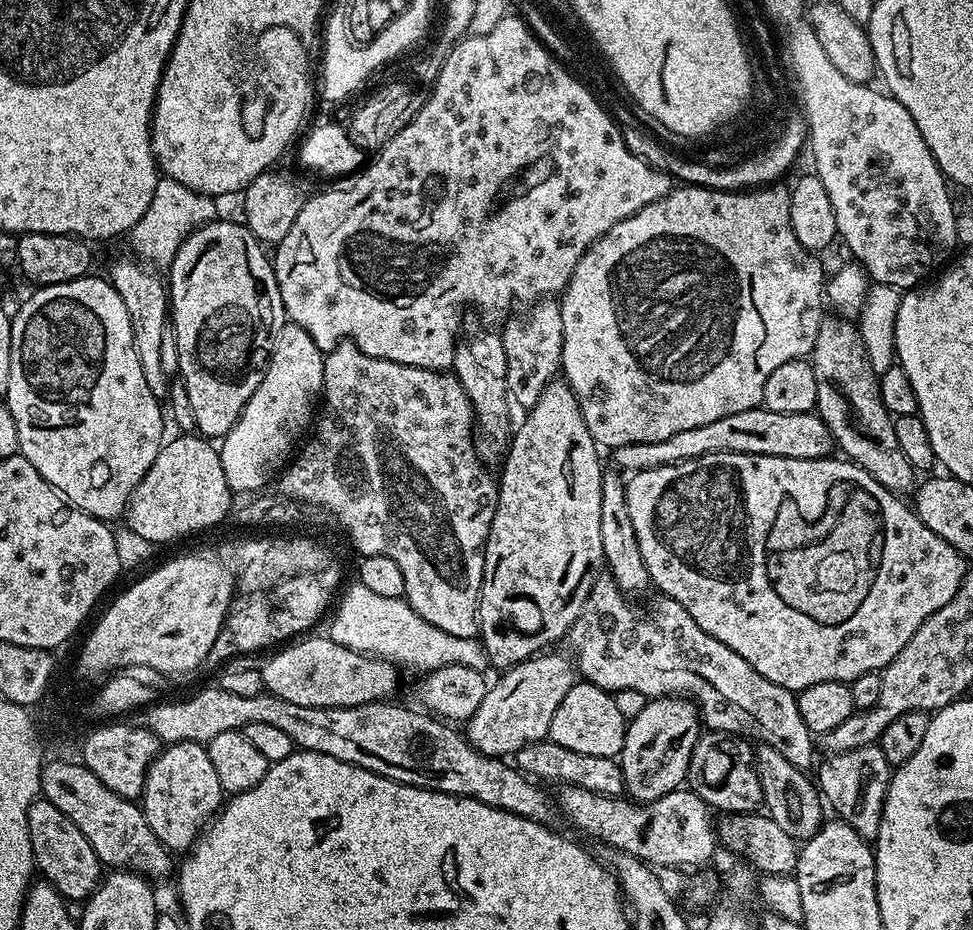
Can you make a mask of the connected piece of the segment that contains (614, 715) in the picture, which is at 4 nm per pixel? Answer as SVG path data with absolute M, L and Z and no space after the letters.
M578 682L562 698L562 706L558 706L558 711L554 713L554 722L550 722L549 737L558 746L566 746L566 750L578 750L578 754L598 754L599 756L619 757L624 745L624 730L626 721L622 710L618 710L615 695L605 692L604 689L587 682Z

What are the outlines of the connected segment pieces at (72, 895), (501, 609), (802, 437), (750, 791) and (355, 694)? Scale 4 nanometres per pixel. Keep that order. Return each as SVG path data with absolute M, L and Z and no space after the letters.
M38 798L28 808L26 822L30 830L32 857L36 859L38 869L47 883L53 884L61 896L69 902L83 902L92 895L102 879L102 865L94 846L86 842L86 834L58 810L50 801Z
M563 378L552 380L542 390L542 398L527 409L525 416L528 417L521 422L520 429L511 433L502 460L504 469L500 476L498 472L496 509L484 547L478 639L484 646L489 665L499 670L510 669L551 649L555 640L563 641L605 567L600 525L604 477L600 468L601 453L590 434L590 426L586 426L586 418L582 418L574 390Z
M763 406L742 410L738 414L726 414L726 418L718 418L718 422L706 422L706 426L694 426L694 430L681 430L678 434L670 434L670 438L662 438L662 442L634 442L630 446L618 446L611 449L610 456L621 473L631 474L650 470L667 464L677 464L690 458L705 456L711 452L741 452L742 454L762 454L763 456L781 456L782 458L802 458L803 460L823 460L834 452L834 441L830 430L815 411L802 414L778 414Z
M705 731L690 754L687 787L720 814L756 812L764 803L762 782L756 773L753 745L743 735Z
M327 635L311 636L273 651L273 656L262 664L264 686L271 695L286 698L286 702L295 702L297 706L323 708L349 708L395 697L392 695L400 684L401 675L397 665L380 656L367 656L364 652L350 650Z

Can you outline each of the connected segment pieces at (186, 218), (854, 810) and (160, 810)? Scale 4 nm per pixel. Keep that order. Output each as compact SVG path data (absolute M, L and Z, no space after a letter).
M164 176L157 179L154 198L150 198L150 206L146 206L146 214L138 218L130 233L132 248L137 252L133 253L149 266L161 268L160 270L167 269L172 263L174 254L178 254L185 238L202 225L210 224L217 219L216 204L217 201L213 197L190 190L182 186L182 182L174 182L174 178Z
M879 743L862 746L858 750L833 752L823 757L820 773L815 773L823 803L832 808L839 819L845 820L866 841L875 841L878 826L882 826L882 810L886 802L888 784L892 781L893 765L886 762Z
M189 740L169 744L148 767L142 793L144 817L150 830L154 830L165 848L173 853L184 854L191 849L225 800L224 787L218 782L218 770L214 770L214 762L210 762L210 754L203 744Z

